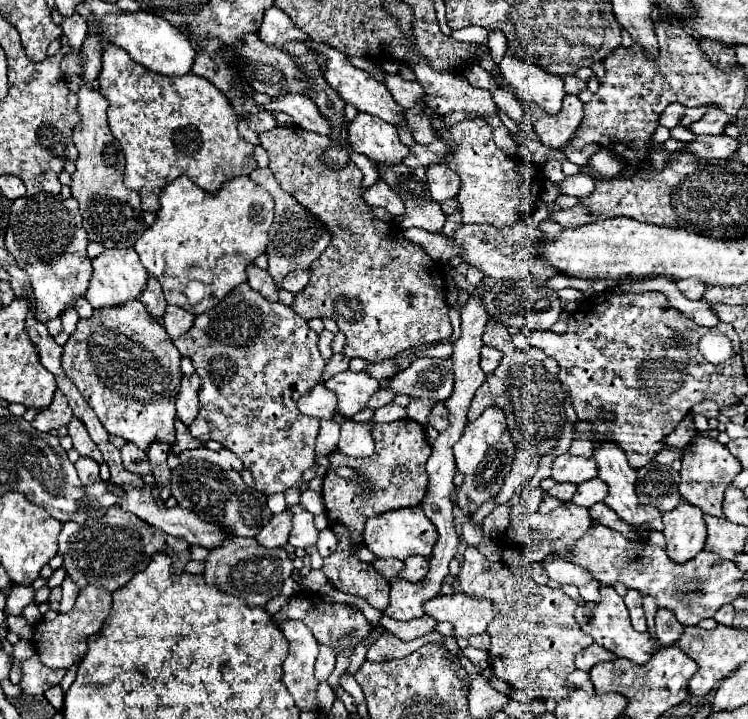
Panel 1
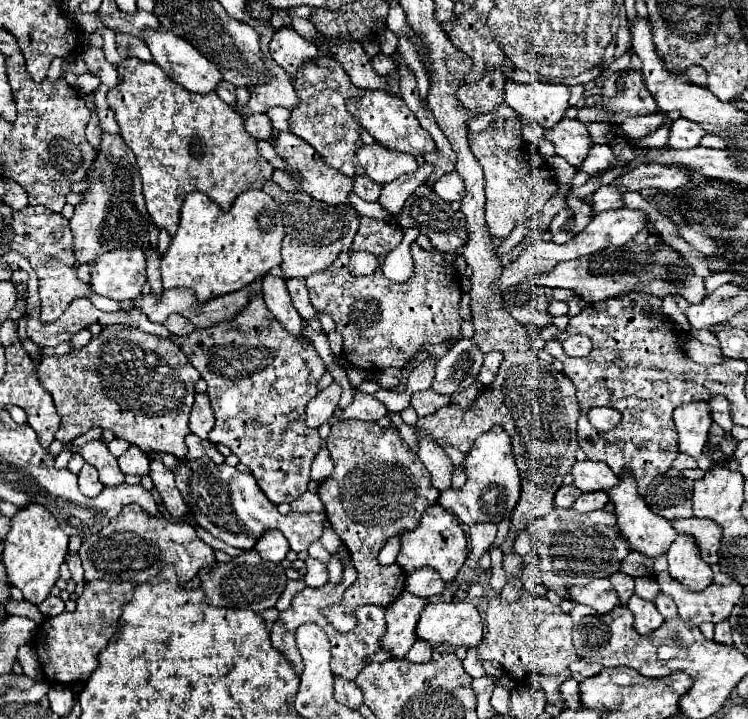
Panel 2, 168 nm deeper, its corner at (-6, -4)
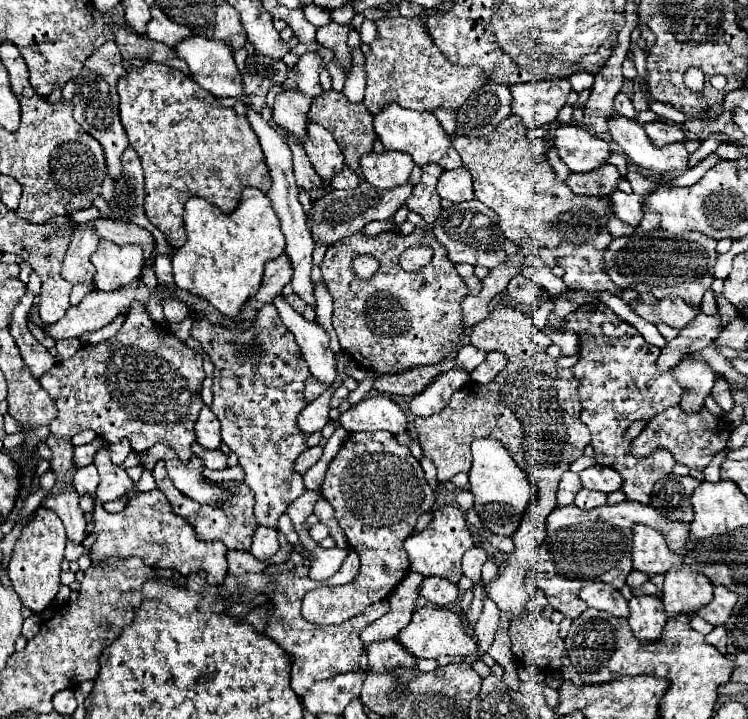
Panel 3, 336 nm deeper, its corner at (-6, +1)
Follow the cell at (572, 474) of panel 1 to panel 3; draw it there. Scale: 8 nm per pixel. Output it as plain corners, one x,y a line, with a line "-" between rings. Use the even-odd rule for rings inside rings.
593,465
585,471
581,471
579,475
581,475
581,481
583,481
583,487
603,491
603,493
617,491
617,489
621,489
621,483
623,483
621,475
615,469
609,469
609,467
603,467
603,465

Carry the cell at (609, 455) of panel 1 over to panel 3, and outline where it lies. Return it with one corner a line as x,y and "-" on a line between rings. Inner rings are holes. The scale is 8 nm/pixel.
645,525
633,529
633,569
647,577
665,575
671,567
681,567
681,555
667,549
665,539

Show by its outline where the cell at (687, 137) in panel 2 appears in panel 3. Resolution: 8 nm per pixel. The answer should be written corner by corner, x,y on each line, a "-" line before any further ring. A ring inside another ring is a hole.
659,121
659,123
645,123
643,125
647,137
651,139
651,143
655,147
661,145
669,145
669,143
677,143
685,139
685,131
675,125
675,123
667,123
667,121

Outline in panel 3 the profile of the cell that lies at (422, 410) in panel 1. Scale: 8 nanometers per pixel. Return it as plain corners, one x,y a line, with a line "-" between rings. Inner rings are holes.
455,369
443,373
441,377
437,377
437,381
433,381
433,385
429,385
429,389
425,389
423,393
419,393
409,401
409,411
415,417
429,417
439,413
441,409
447,407
451,395
459,391
467,381
469,381
467,369

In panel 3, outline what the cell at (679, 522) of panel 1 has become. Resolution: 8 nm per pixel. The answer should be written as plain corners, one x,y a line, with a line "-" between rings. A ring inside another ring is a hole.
687,565
681,569
671,569
665,575
663,587
663,611
667,619
679,615
693,617
713,599
713,585
705,575
693,573

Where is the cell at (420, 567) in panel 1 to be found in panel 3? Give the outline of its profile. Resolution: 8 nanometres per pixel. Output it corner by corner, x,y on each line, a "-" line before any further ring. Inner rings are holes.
427,577
423,579
421,587
419,587
419,593
421,597
425,597
429,603
433,605
439,605
439,607
447,607
451,603
457,601
459,597
459,589
457,585
445,581
443,577

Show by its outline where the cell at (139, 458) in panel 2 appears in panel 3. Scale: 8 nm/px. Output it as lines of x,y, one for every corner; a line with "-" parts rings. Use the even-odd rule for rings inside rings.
121,439
121,441
115,443
115,445
109,445
109,455
111,455
113,465
121,465
129,453
131,453
131,445
129,445
129,441
125,441
125,439

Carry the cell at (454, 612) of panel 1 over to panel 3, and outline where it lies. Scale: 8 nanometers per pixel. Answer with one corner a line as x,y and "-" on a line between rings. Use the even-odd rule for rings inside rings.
425,605
413,613
411,623
399,631
395,637
399,645
403,645
413,657
425,657
425,659
439,659
441,655
475,655
477,653
477,641
473,633
469,633
465,617
451,609
437,609
435,605

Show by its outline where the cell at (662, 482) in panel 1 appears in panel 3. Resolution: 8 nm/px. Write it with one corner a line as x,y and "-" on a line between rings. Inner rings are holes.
669,477
657,481
653,487
651,507
655,507
667,521
693,521
691,495
701,481
693,477

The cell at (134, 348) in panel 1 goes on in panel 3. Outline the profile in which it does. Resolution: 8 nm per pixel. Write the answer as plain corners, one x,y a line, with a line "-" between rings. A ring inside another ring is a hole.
133,301
115,337
97,345
83,345
75,357
57,363
39,383
57,407
57,417
51,421
53,435
73,437
79,431
93,429
107,443
127,437
137,453
147,451
155,443
165,443
185,463
193,457
191,445
197,439
193,423
203,409
199,395
203,379
201,355
179,341
169,329
157,327
145,305

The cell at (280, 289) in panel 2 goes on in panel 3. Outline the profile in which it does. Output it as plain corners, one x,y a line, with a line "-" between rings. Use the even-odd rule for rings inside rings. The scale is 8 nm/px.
277,297
273,305
281,313
283,325
295,335
311,375
325,385
333,385
333,381
337,379
337,357
329,347
329,335
317,323
305,321
285,303
283,297

